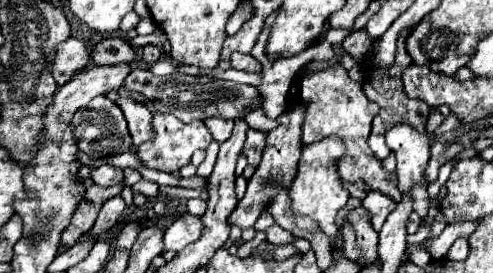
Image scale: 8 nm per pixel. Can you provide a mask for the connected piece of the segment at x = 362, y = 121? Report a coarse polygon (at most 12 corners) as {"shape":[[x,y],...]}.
{"shape":[[341,64],[305,74],[305,146],[339,136],[343,180],[401,200],[367,138],[379,106]]}

